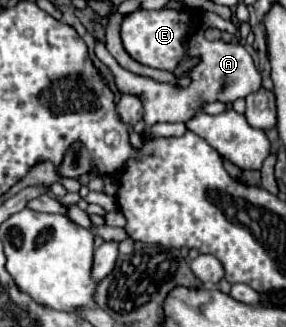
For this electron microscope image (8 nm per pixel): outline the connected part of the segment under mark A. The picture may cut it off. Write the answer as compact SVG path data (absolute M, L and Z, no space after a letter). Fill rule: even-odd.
M197 30L195 36L191 38L189 54L191 56L197 54L201 58L201 62L189 72L193 82L187 88L175 88L171 84L161 84L161 82L137 76L137 74L121 68L115 62L115 58L107 52L103 42L97 42L95 54L111 70L111 74L115 76L115 86L117 86L119 94L139 96L139 100L141 100L141 104L145 108L145 122L147 122L147 126L157 124L157 122L187 122L189 118L195 116L195 112L199 110L199 106L203 102L221 100L225 104L231 104L237 98L245 98L247 94L257 92L261 88L261 76L259 76L251 56L249 56L249 52L241 44L225 44L223 40L209 42L203 36L203 30Z

